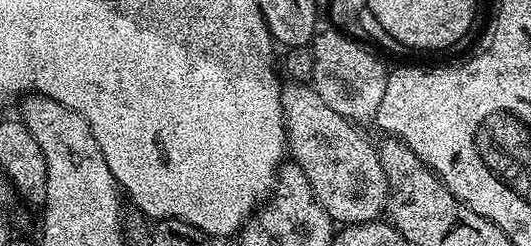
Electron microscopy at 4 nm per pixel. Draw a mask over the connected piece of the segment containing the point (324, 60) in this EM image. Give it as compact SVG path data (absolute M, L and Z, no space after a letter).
M337 29L329 30L323 30L314 37L312 50L315 69L312 86L335 113L340 113L340 117L355 125L369 124L376 117L376 109L380 109L388 67L369 51L369 46L361 47L357 38L343 35Z

